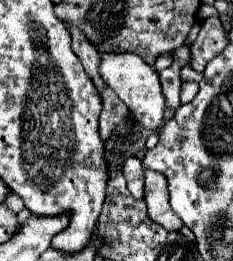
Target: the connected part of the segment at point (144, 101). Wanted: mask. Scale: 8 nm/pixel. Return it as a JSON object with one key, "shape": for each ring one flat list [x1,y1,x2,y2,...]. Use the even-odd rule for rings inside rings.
{"shape":[[101,54,101,76,109,88,133,110,133,118,147,130,159,130,165,124,165,96,161,92,161,80,153,66,149,66,137,54]]}

